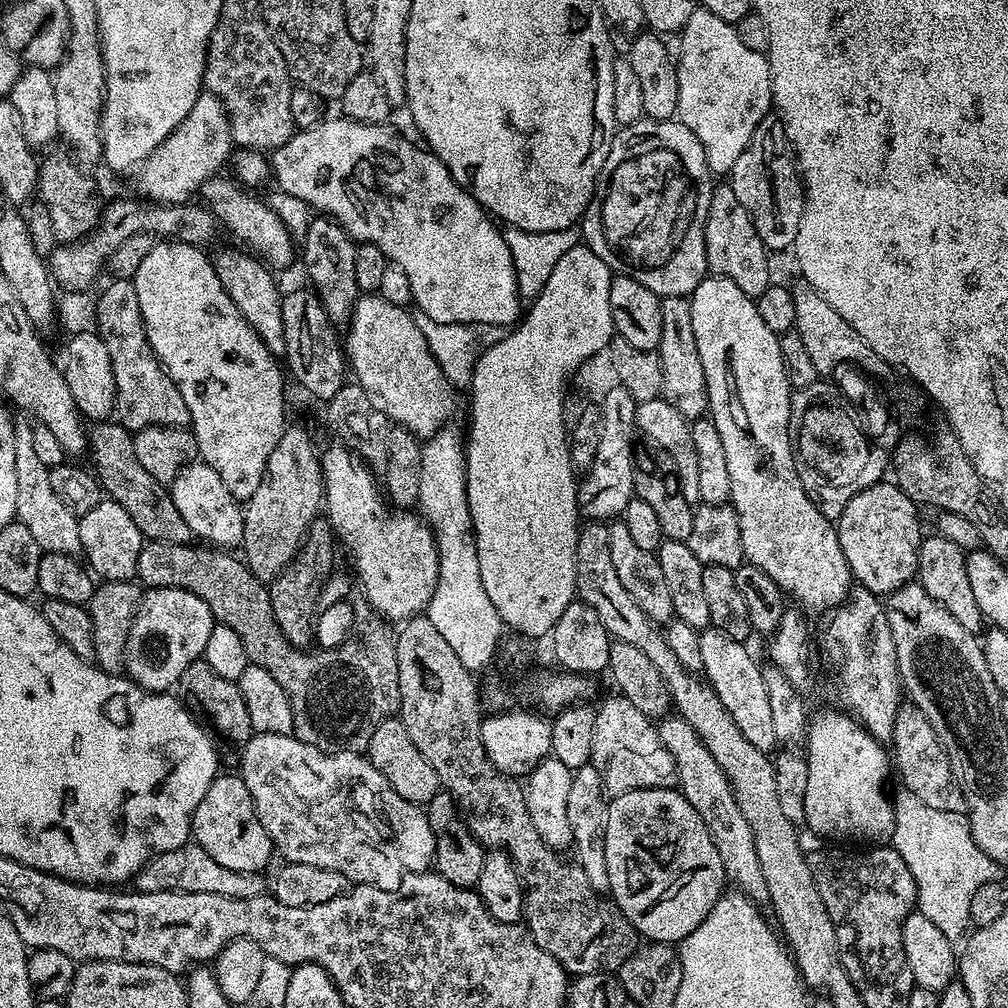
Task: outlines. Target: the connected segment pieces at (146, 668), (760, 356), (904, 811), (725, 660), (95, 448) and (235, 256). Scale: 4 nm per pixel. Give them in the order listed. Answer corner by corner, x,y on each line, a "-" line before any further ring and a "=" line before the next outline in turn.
181,588
147,589
141,595
136,617
130,626
130,634
124,643
124,672
128,679
147,692
168,692
175,689
182,678
182,670
203,657
213,623
210,606
206,606
206,602
198,598
198,594
190,594
=
705,276
692,292
688,305
690,322
694,326
694,342
698,342
698,358
702,358
702,370
706,370
708,412
714,426
718,426
722,447
726,449
732,495
730,503
738,514
745,561
770,574
785,597
792,599
793,596
805,613
827,613
848,599
854,581
846,554
842,554
838,542
835,523
826,519
818,506
814,506
798,478
792,457
792,437
788,435
794,389
788,382
786,366
782,362
780,336
762,322
755,299
742,294
741,288
730,282
730,278
=
900,790
900,793
894,796
892,809
894,834
890,844
902,858
902,862
910,866
910,874
916,883
918,911
930,918
930,922
934,922
934,926
938,926
938,930
942,930
948,940
959,941
959,936
963,937
970,928
970,898
974,898
978,886
997,879
998,865
974,842
974,834
970,830
965,813
933,810
931,806
926,806
926,802
914,798
914,794
906,790
=
707,627
700,633
702,642
702,676
712,687
722,706
734,718
734,726
742,730
746,742
769,754
775,753
778,741
774,734
774,721
770,711
770,697
766,694
764,668
756,665
754,657
748,653
748,644
743,640
730,638
722,630
=
96,422
91,425
88,452
92,456
91,467
95,479
99,480
107,499
118,502
118,506
122,506
122,510
134,518
134,526
138,526
145,541
157,540
163,544
193,543
190,526
186,526
182,514
178,514
178,506
174,506
171,491
138,462
132,437
133,433
123,428
119,422
=
224,248
214,256
218,282
222,282
222,290
230,294
230,302
238,306
242,318
246,318
246,322
250,322
258,338
262,338
266,350
270,350
277,358
283,357
286,350
286,332
282,327
282,288
276,285
276,280
272,277
275,275
263,260
257,258
251,251
240,251
244,252

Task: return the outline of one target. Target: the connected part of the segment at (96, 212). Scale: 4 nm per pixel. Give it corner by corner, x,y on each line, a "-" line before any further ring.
49,151
48,157
39,161
40,182
38,185
39,203
46,206
50,222
54,222
57,241
75,242
85,239
99,225
102,201
96,193
96,184
87,176
75,156
64,152

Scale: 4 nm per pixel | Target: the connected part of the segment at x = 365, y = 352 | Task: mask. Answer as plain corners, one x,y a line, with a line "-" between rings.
379,294
361,295
346,325
346,364
351,375
356,375
355,383
368,391
393,425
417,438
427,438
451,421
448,419
456,408
457,393
416,325
416,316
408,311
386,302

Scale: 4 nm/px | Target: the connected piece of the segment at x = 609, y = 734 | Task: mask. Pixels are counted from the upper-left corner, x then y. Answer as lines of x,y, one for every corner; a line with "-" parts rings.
612,694
609,700
604,700
596,708
596,721
594,722
594,750
590,763
604,783
605,793
619,794
629,792
631,788
676,788
676,763
662,746
662,738
657,725
653,723
649,716
642,714
642,710
637,710
628,699
619,694

